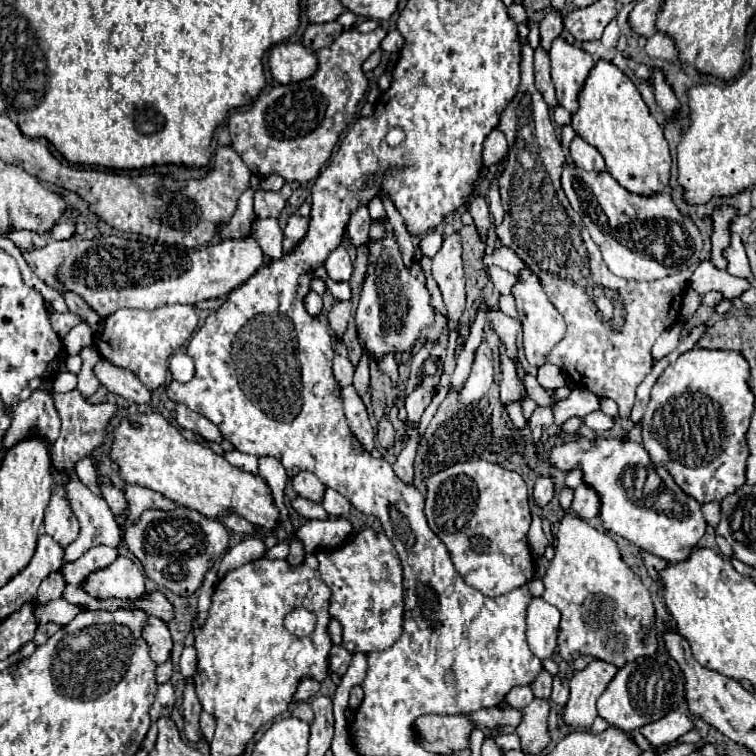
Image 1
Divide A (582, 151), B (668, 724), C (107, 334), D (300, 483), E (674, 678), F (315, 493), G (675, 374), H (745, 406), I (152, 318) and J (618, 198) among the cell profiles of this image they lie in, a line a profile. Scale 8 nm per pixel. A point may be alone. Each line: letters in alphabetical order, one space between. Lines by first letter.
A
B
C I
D F
E
G H
J

